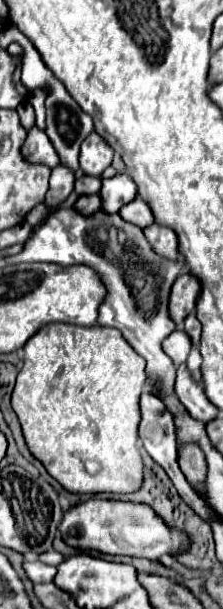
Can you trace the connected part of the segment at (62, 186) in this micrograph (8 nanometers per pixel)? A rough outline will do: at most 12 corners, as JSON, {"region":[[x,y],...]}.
{"region":[[56,167],[50,175],[50,213],[74,191],[74,173]]}

